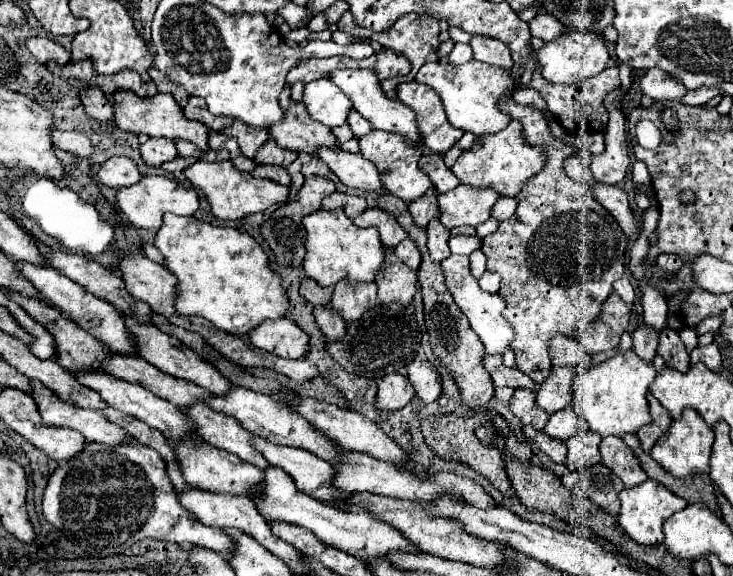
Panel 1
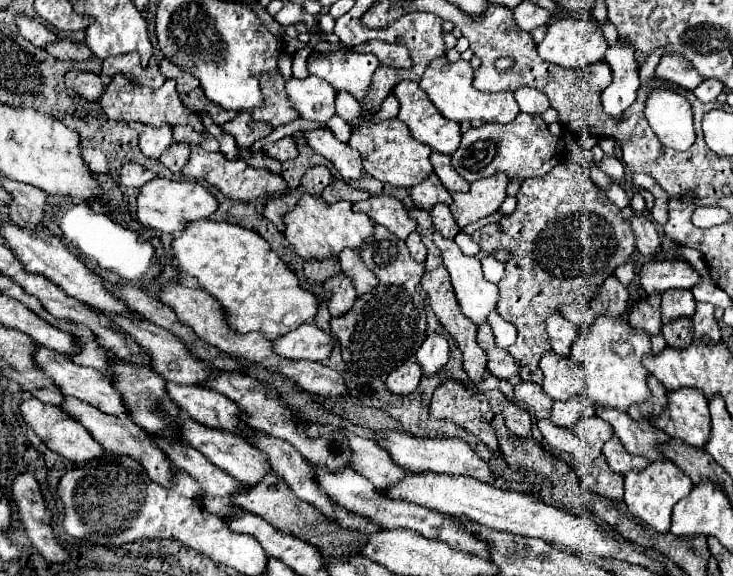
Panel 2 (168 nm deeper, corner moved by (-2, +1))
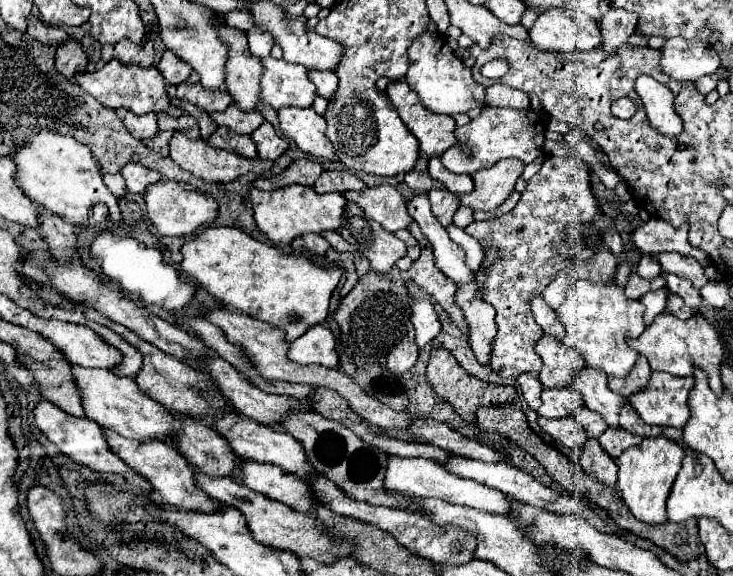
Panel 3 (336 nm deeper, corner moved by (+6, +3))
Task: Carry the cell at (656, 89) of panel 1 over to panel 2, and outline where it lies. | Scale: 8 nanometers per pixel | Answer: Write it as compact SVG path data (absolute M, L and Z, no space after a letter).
M678 53L664 55L654 71L654 77L660 81L674 83L688 91L694 91L694 87L702 83L702 77L698 75L698 71Z

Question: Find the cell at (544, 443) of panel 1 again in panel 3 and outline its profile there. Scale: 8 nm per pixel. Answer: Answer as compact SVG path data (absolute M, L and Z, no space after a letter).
M570 415L564 419L538 417L538 425L542 427L544 433L548 433L552 439L556 439L558 443L570 449L580 449L588 439L580 421L576 421L576 417L570 417Z

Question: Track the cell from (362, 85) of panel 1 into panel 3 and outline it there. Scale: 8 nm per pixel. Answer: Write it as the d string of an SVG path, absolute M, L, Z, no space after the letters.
M262 1L262 3L252 5L250 15L254 17L256 25L260 25L266 33L270 33L272 39L282 47L286 61L300 63L300 65L304 65L308 69L330 69L330 71L336 71L340 55L342 55L342 47L336 41L328 39L328 37L322 37L322 35L318 35L314 31L308 31L304 15L288 17L284 7L276 5L272 1Z

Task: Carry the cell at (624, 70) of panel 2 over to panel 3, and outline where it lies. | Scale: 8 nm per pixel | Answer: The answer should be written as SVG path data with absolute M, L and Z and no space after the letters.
M612 9L602 17L602 45L606 51L616 51L636 31L636 15L624 9Z

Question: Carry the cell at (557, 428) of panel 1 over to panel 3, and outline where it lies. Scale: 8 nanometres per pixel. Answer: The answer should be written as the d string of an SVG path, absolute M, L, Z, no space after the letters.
M556 387L556 389L544 389L542 391L542 405L538 409L540 417L558 419L572 415L578 407L582 407L584 401L578 391L572 387Z

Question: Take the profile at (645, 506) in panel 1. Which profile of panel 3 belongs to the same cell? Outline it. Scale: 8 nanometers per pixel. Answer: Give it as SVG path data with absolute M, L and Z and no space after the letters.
M654 437L654 439L642 439L642 445L636 445L632 449L626 449L618 459L618 489L624 499L624 503L630 507L636 519L644 523L664 523L666 517L666 499L672 487L672 481L676 479L676 473L680 471L684 449L680 443L666 439L666 437Z

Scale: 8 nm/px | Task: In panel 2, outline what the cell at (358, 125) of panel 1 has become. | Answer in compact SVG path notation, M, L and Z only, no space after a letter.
M340 91L336 97L336 113L346 121L346 123L358 123L362 117L360 103L346 91Z

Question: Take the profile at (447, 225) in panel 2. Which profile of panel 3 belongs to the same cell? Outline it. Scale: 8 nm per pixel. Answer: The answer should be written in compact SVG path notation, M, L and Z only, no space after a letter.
M430 189L428 197L430 197L430 203L432 203L432 213L436 215L436 219L444 227L448 227L452 223L452 217L454 217L456 209L458 209L456 195L446 191L446 189Z

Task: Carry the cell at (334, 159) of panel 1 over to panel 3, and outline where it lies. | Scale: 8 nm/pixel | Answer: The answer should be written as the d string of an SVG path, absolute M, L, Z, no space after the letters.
M300 107L278 109L278 119L280 119L280 131L286 137L294 139L304 153L334 159L332 143L324 135L326 121L314 109L300 109Z

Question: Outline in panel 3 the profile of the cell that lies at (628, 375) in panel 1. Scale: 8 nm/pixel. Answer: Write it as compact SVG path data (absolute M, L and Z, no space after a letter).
M580 279L576 281L568 293L560 309L556 309L560 315L566 335L564 343L578 349L590 367L602 369L606 375L616 375L616 377L626 377L636 363L638 353L628 347L626 337L636 337L644 331L644 305L640 301L632 301L626 297L624 287L618 285L616 281L586 281Z

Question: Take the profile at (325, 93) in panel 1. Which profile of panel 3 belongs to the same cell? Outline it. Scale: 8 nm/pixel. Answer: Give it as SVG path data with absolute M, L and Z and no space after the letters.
M264 57L262 59L262 77L260 77L260 91L262 91L262 99L272 105L274 109L284 107L310 107L314 97L316 97L316 87L312 85L312 81L308 79L308 73L302 65L296 63L288 63L284 59L274 59L274 57Z

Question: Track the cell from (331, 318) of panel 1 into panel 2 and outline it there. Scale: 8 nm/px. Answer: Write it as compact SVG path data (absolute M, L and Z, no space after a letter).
M336 275L324 283L324 291L328 295L328 311L332 317L340 317L350 311L356 301L356 291L352 281L346 275Z

